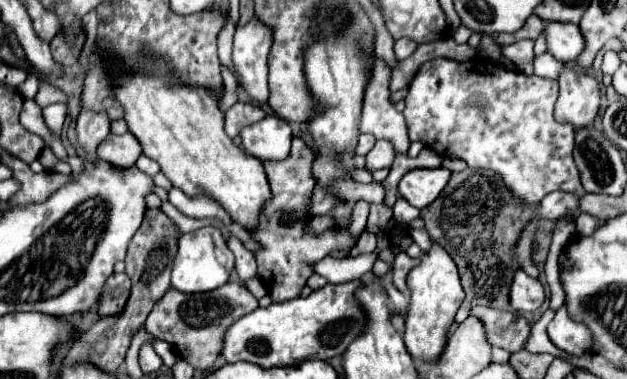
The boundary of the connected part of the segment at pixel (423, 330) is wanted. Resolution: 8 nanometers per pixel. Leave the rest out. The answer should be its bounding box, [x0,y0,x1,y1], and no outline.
[405,243,465,359]

